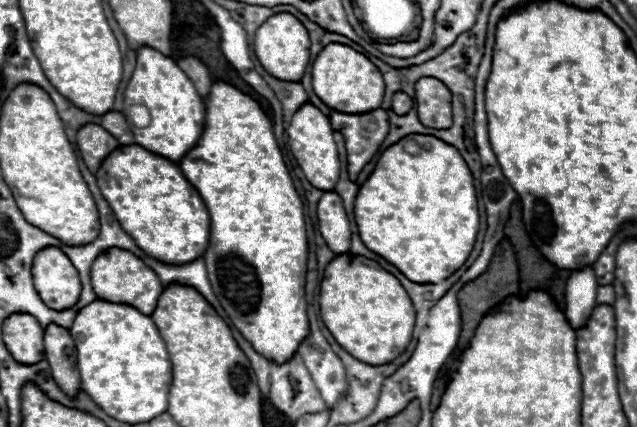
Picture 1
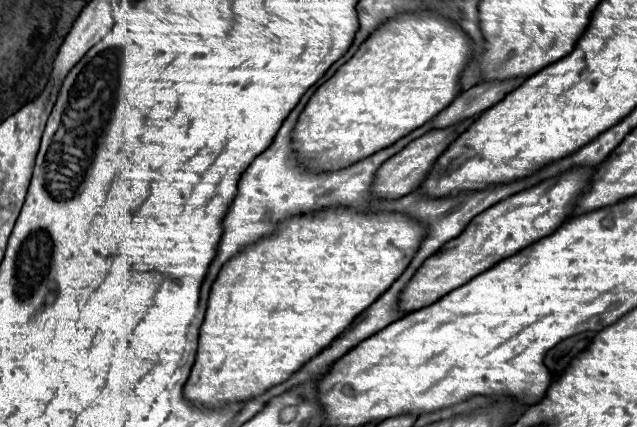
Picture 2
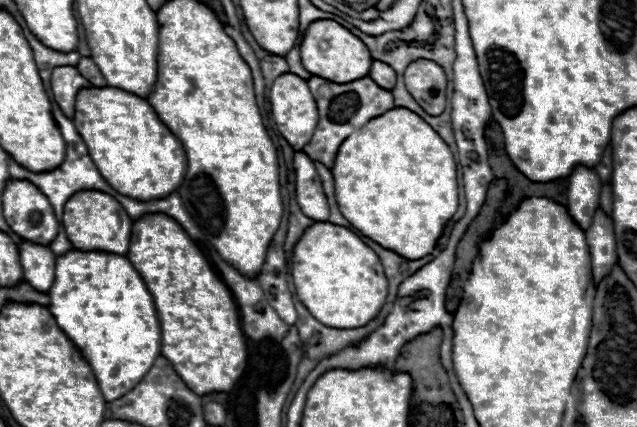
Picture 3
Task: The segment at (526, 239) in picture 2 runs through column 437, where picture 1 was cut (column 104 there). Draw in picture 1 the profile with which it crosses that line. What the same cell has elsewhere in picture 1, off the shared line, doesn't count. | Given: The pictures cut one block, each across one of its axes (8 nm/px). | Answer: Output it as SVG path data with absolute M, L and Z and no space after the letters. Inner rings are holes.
M110 248L94 260L92 288L100 300L114 302L114 304L130 304L146 316L152 316L152 312L156 310L156 304L158 304L158 298L164 290L158 276L140 258L136 258L128 250L120 250L120 248Z

